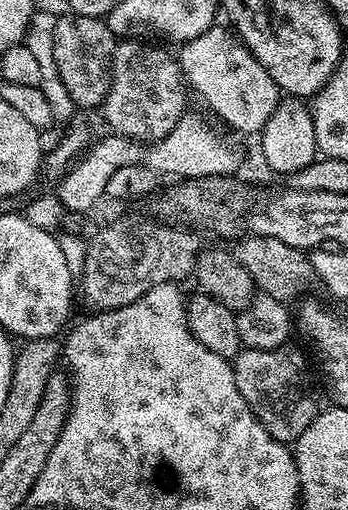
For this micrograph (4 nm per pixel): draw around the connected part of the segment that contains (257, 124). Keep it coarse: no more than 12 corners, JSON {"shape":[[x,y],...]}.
{"shape":[[227,26],[178,51],[187,86],[260,133],[282,92]]}

